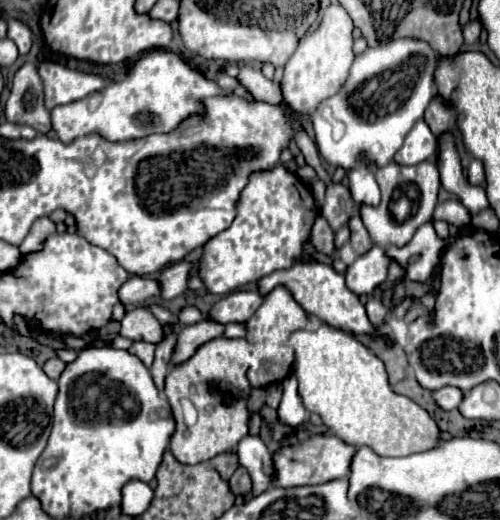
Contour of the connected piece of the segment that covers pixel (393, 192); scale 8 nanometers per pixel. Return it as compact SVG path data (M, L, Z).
M390 161L384 167L378 167L376 163L372 163L370 169L380 185L382 201L378 207L360 205L360 219L368 229L374 245L404 247L414 237L416 229L432 219L432 213L438 201L438 189L440 189L438 167L432 161L422 161L418 165L398 165Z

